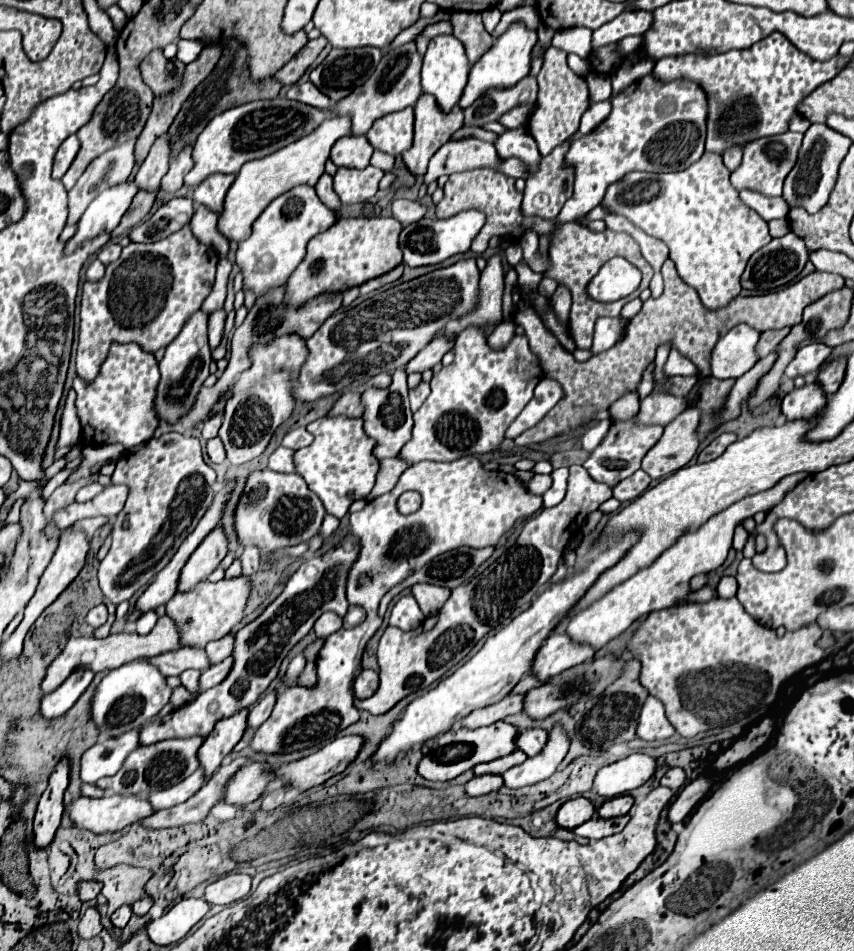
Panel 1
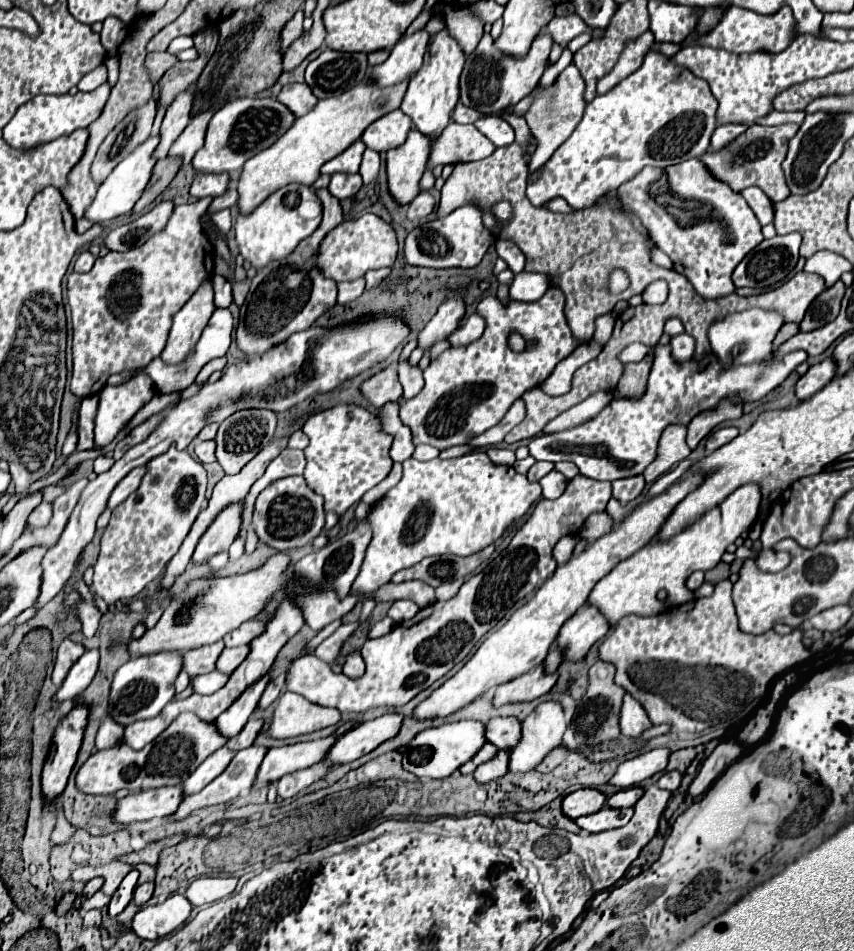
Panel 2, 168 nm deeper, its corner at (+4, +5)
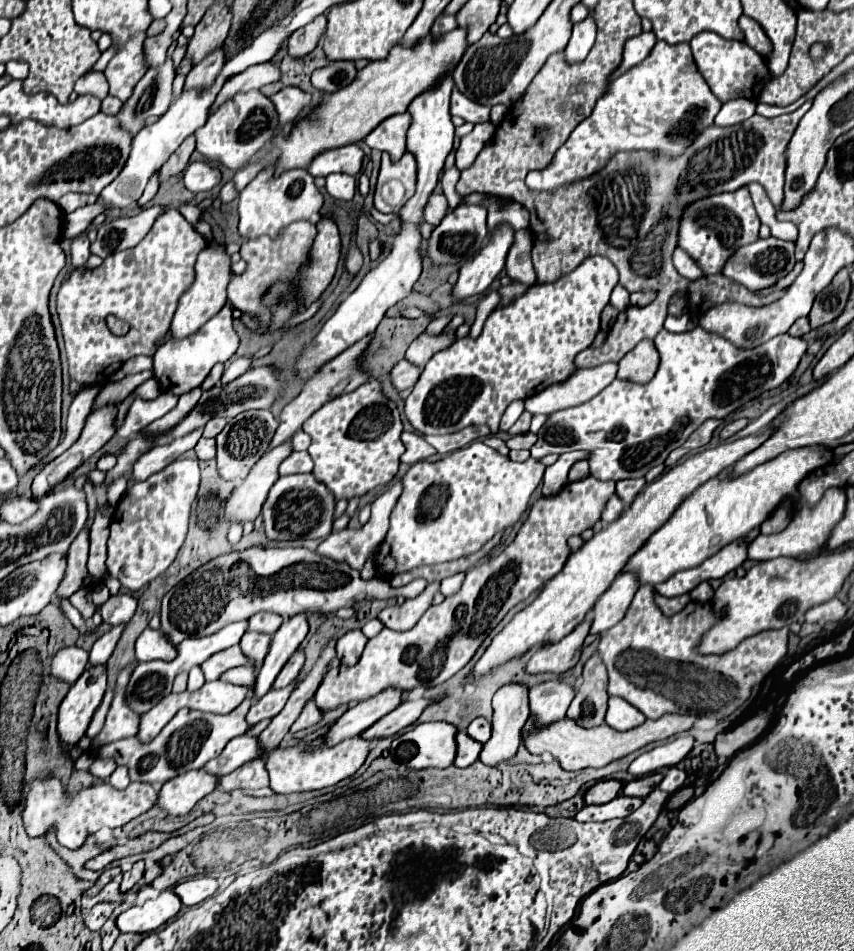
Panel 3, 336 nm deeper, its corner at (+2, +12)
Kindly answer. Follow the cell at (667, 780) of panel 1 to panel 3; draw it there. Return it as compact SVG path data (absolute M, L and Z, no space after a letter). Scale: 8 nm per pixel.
M672 766L672 768L666 770L666 774L664 774L662 782L658 784L658 788L664 790L664 792L668 792L668 794L672 794L672 792L676 792L682 786L684 780L686 780L686 772L680 770L680 768L676 768L676 766Z

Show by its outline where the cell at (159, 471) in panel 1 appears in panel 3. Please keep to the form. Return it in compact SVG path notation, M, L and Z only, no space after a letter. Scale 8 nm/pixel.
M178 458L148 480L138 482L126 490L118 502L108 538L108 576L120 580L120 584L132 592L148 586L158 578L176 558L186 532L200 486L198 460Z

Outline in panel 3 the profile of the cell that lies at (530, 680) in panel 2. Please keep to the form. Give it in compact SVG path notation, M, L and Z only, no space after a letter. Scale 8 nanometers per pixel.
M584 618L566 638L562 638L558 644L548 644L546 648L540 648L534 652L526 664L528 674L562 674L576 666L582 652L582 642L588 636L590 620Z

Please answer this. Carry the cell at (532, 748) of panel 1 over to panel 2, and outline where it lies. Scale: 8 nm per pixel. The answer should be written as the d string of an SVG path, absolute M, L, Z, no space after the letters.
M514 717L490 719L484 727L484 735L498 749L512 749L520 741L520 721Z

